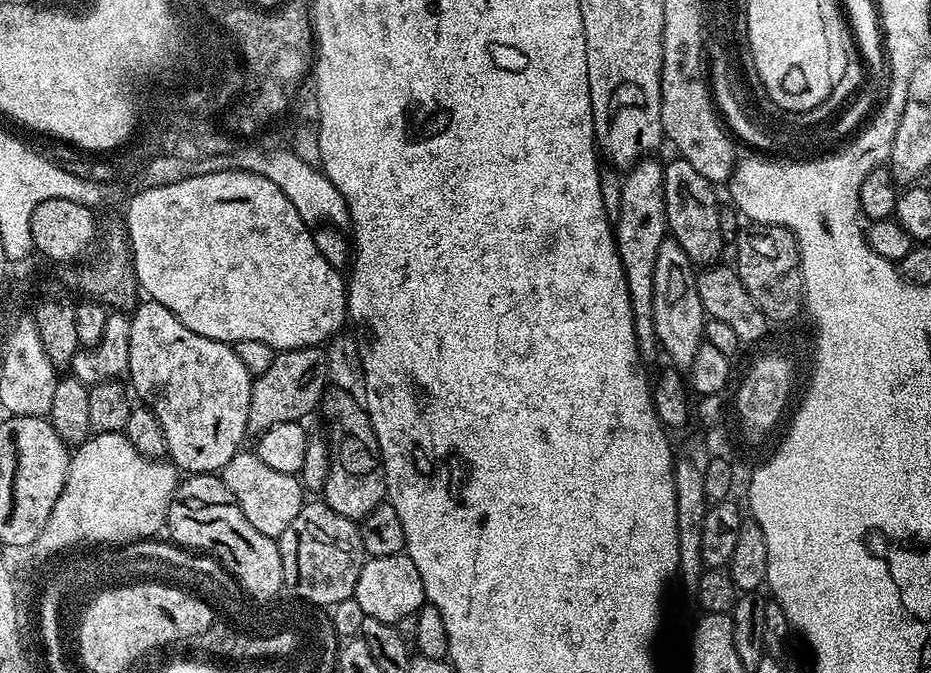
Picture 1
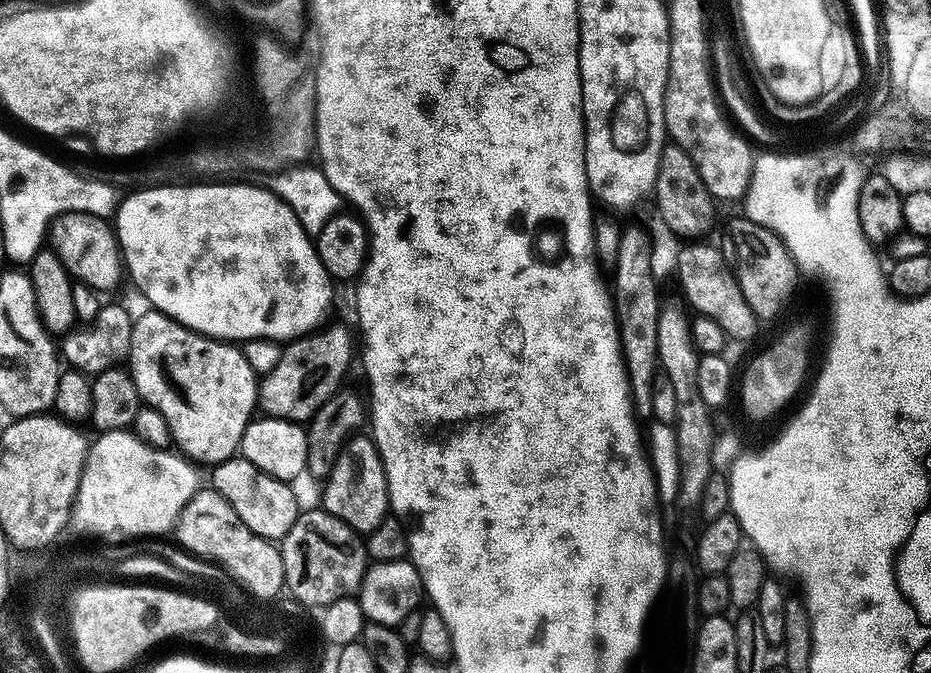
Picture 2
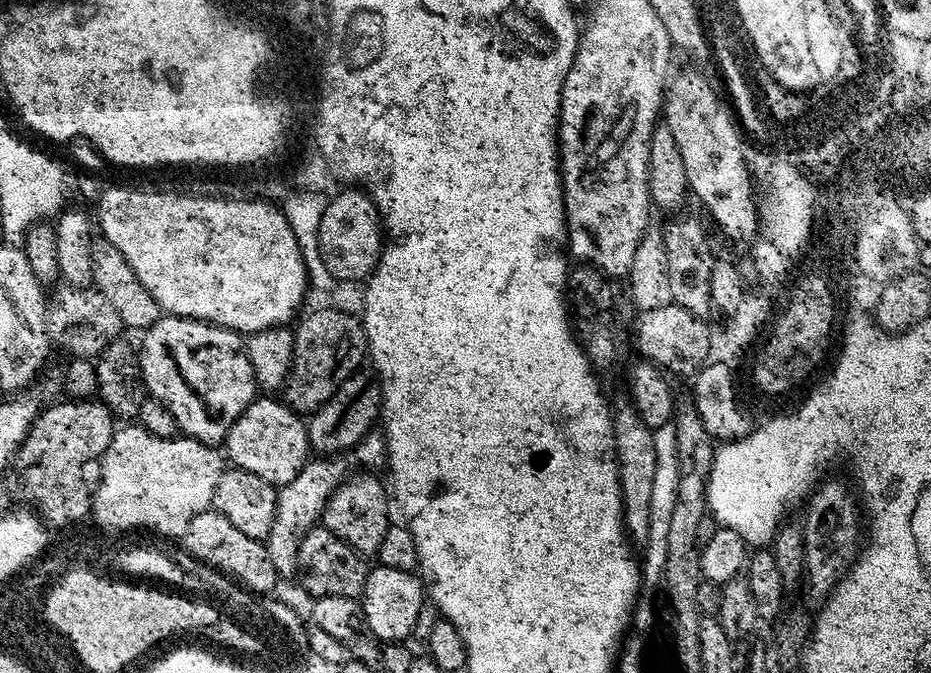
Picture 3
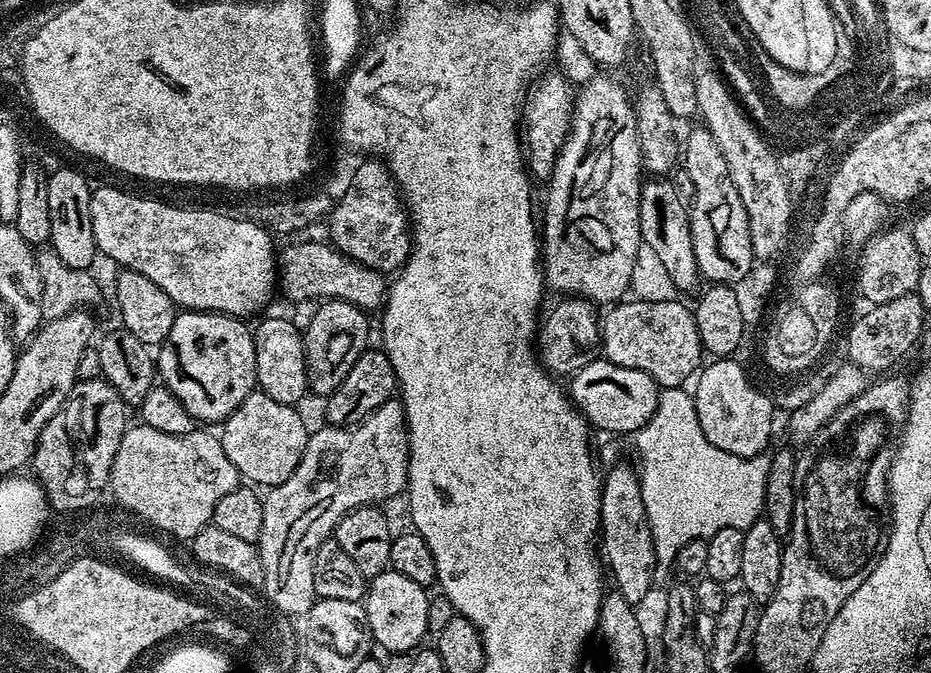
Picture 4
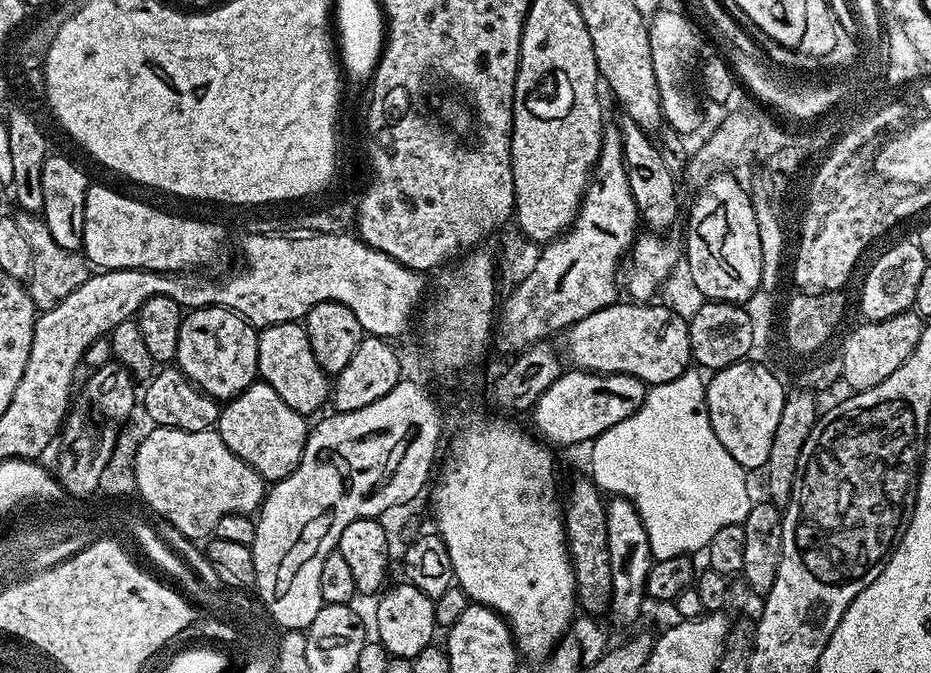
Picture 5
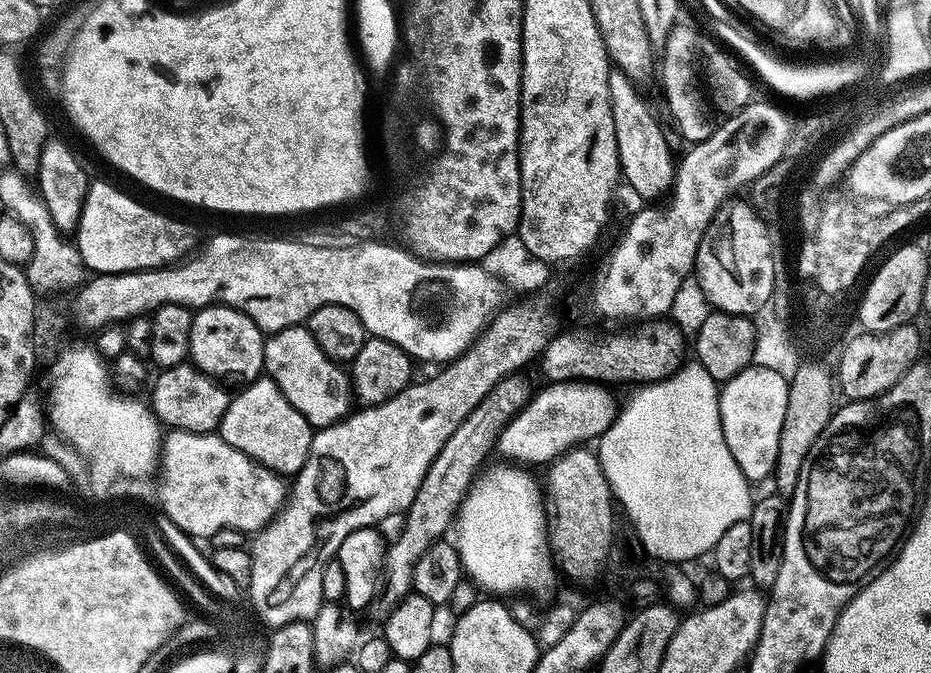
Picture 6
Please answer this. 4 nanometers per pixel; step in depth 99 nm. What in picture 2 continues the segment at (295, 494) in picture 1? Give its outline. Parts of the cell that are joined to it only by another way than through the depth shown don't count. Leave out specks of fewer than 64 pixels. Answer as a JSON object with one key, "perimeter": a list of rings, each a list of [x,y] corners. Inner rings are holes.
{"perimeter":[[[239,454],[215,465],[211,472],[210,487],[222,494],[222,498],[226,498],[230,506],[234,506],[234,514],[238,514],[238,518],[242,518],[242,522],[246,522],[246,526],[250,526],[254,534],[273,542],[284,539],[302,511],[302,505],[296,501],[296,492],[292,489],[295,487],[289,481],[279,480],[258,470],[254,462]]]}

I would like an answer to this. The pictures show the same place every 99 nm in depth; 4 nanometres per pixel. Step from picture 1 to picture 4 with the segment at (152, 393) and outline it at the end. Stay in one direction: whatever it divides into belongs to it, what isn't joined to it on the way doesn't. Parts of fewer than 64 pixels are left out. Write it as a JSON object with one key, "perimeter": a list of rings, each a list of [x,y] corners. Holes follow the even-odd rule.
{"perimeter":[[[184,310],[176,315],[174,326],[170,326],[170,334],[166,334],[164,343],[159,345],[155,353],[156,371],[163,387],[169,388],[201,425],[219,425],[227,420],[256,388],[253,329],[244,324],[247,323],[243,319],[225,316],[222,312]]]}

